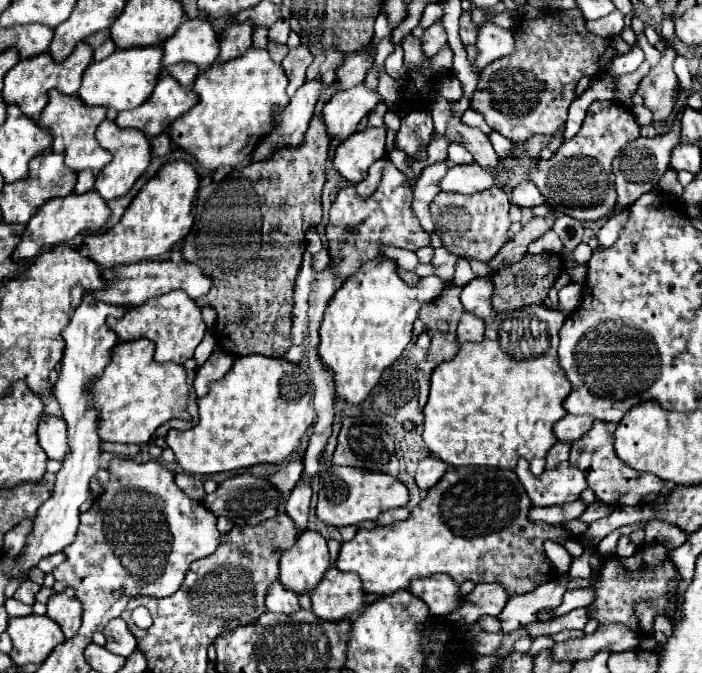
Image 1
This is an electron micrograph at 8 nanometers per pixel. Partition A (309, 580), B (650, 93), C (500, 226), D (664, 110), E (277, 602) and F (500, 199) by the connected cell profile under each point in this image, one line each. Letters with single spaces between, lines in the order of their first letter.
A
B D
C F
E

